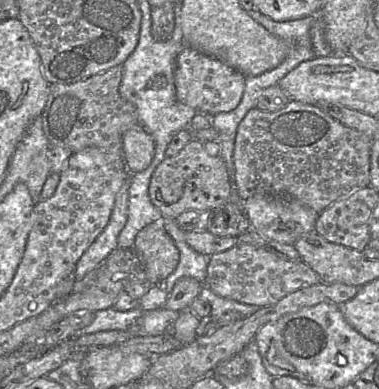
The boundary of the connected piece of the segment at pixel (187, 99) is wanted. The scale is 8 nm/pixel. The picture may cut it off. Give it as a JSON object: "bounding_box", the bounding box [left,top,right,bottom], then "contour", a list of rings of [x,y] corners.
{"bounding_box":[174,47,246,115],"contour":[[[191,47],[177,57],[174,72],[176,97],[179,102],[199,110],[205,115],[230,112],[240,103],[245,90],[246,76],[224,62]]]}

